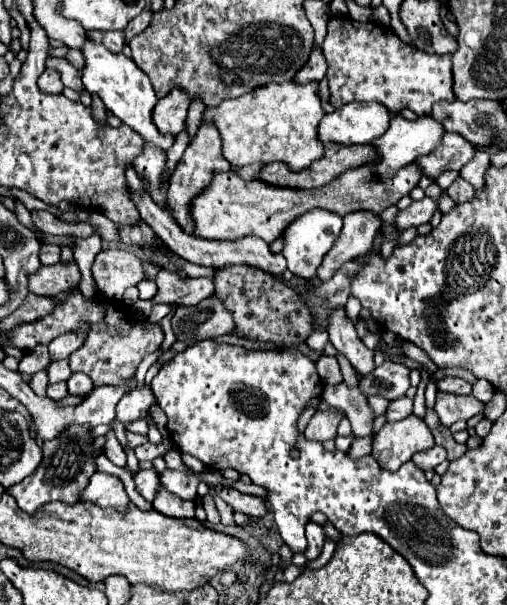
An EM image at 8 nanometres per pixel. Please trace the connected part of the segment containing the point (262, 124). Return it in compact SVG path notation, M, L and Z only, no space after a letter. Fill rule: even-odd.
M266 84L240 98L222 100L216 108L206 108L202 122L218 128L222 138L222 156L230 162L232 170L250 164L284 162L288 168L302 170L324 154L324 144L318 140L318 120L324 110L314 84Z

